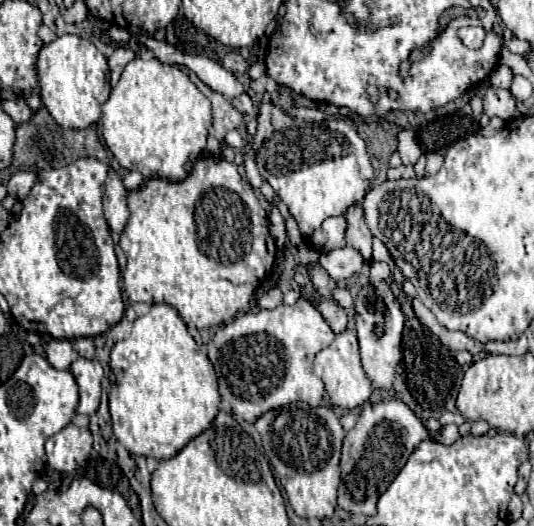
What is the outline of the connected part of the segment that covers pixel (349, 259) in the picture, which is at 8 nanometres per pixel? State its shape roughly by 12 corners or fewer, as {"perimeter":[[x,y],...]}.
{"perimeter":[[351,246],[323,252],[319,264],[335,282],[361,270],[363,258]]}

